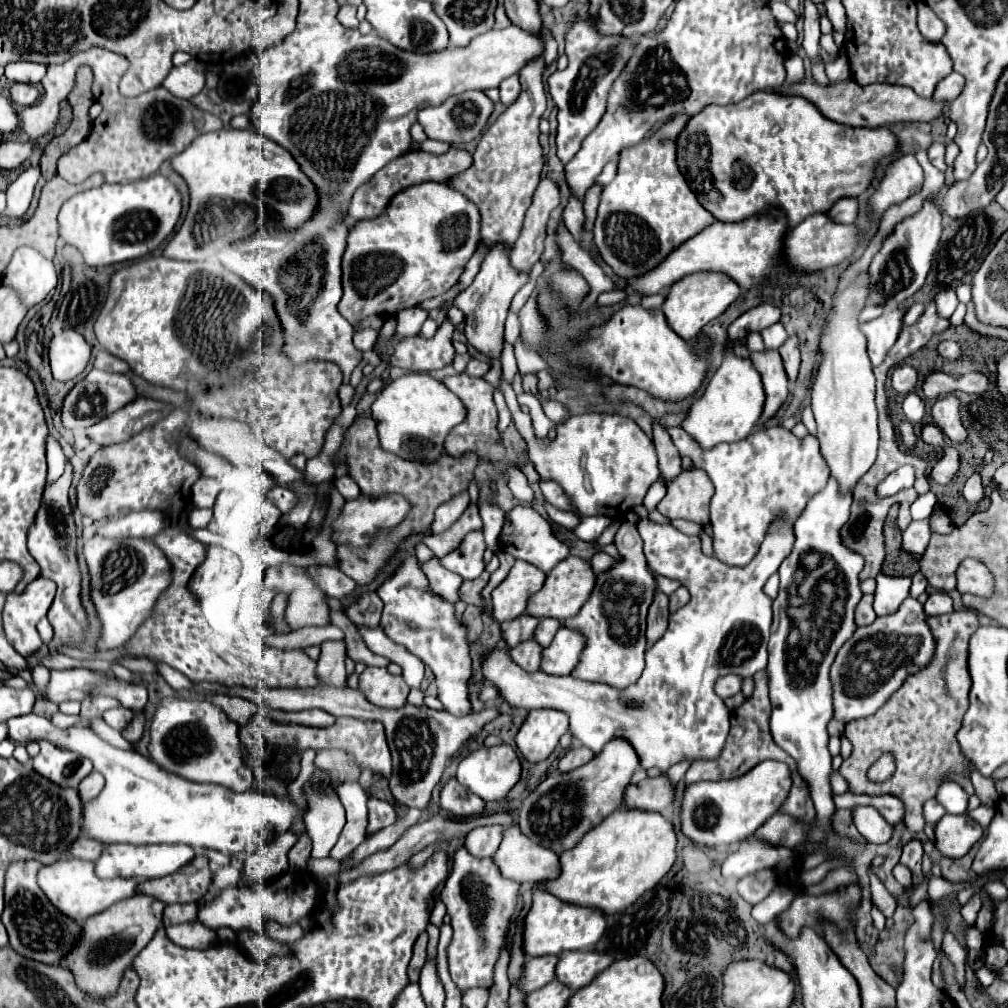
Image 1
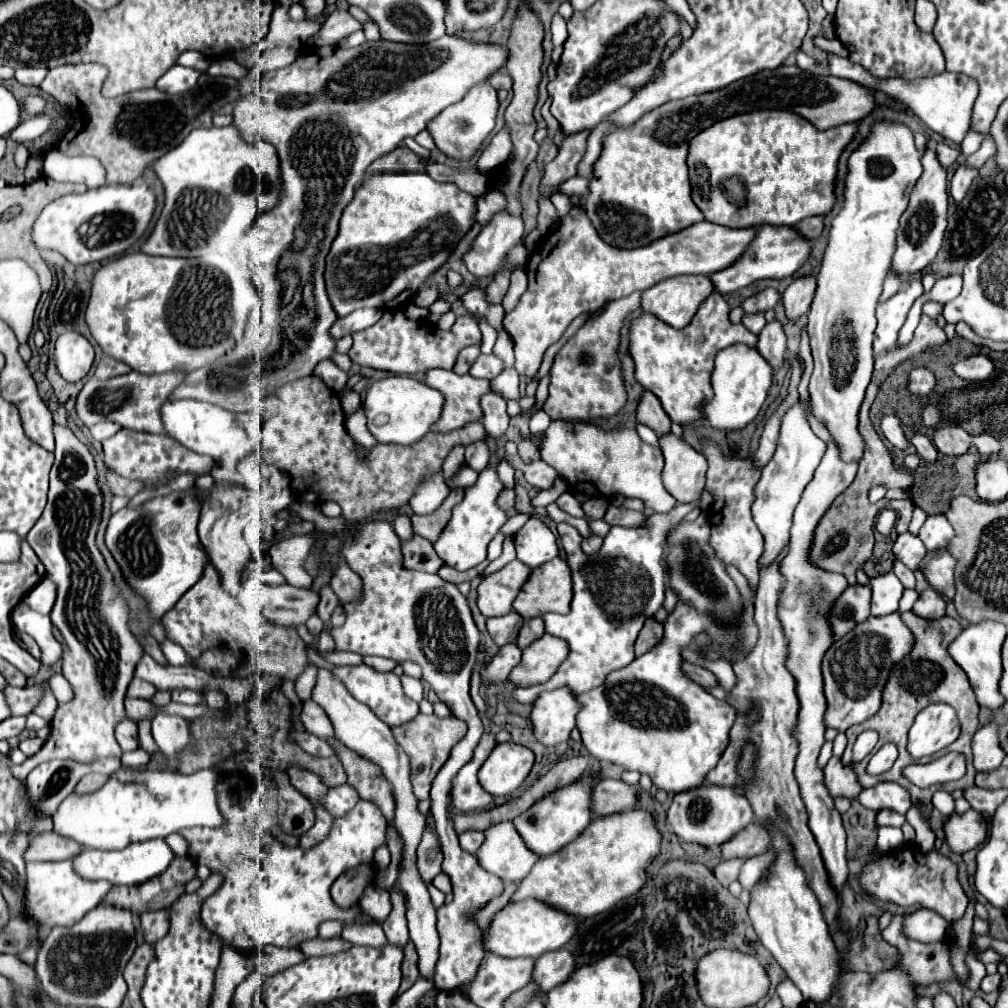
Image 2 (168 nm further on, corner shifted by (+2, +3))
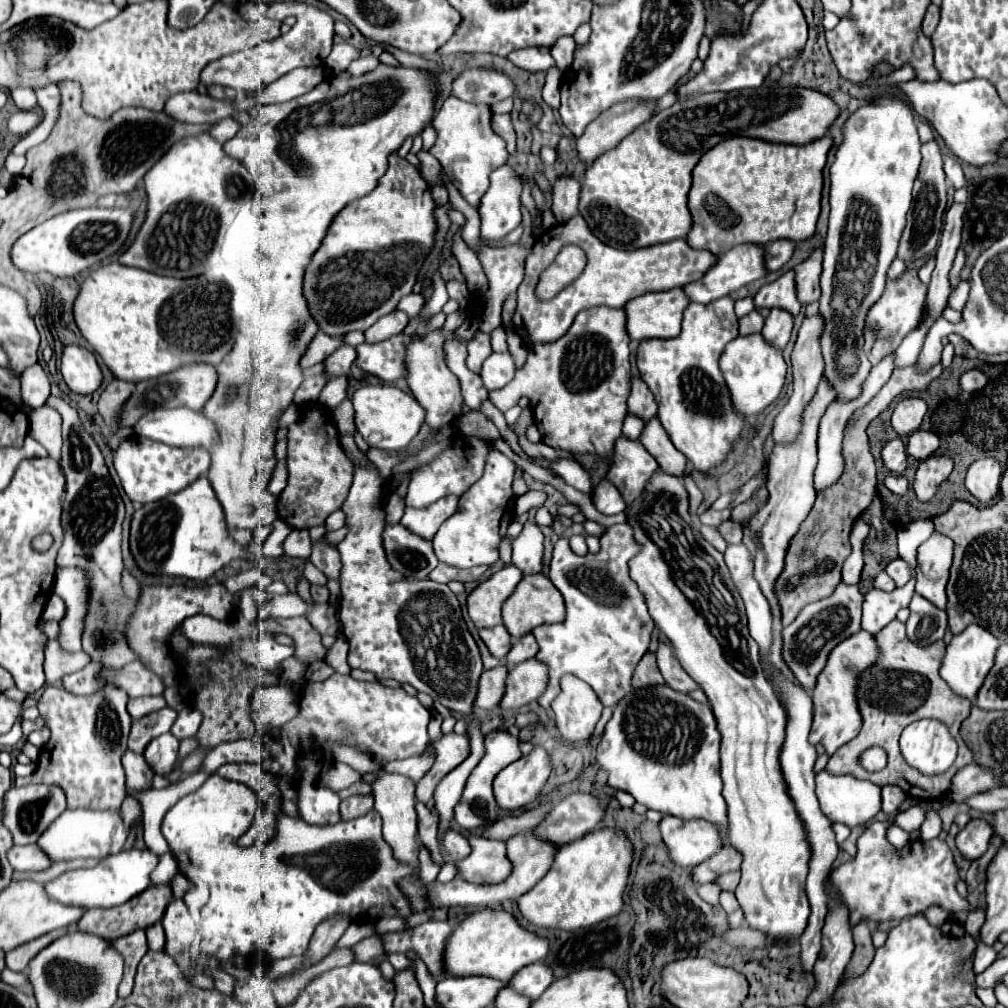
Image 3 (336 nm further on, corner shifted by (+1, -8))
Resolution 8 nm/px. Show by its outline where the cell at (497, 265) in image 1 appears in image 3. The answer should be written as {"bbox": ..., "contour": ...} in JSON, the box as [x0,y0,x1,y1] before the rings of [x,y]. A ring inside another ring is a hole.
{"bbox":[478,164,522,240],"contour":[[[510,164],[490,174],[490,188],[478,208],[484,238],[500,240],[520,226],[520,194],[522,180]]]}

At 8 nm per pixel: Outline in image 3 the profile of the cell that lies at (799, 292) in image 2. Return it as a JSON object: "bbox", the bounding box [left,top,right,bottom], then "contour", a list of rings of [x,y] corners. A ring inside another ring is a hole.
{"bbox":[796,248,822,304],"contour":[[[816,248],[796,268],[796,290],[802,304],[810,304],[820,298],[820,272],[822,272],[822,248]]]}

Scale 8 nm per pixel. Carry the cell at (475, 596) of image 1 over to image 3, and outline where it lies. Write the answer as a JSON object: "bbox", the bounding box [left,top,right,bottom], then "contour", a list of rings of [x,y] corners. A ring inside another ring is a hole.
{"bbox":[428,562,472,584],"contour":[[[442,562],[430,572],[428,578],[434,580],[434,582],[442,582],[442,584],[446,584],[446,582],[450,582],[450,580],[460,580],[460,582],[472,580],[466,570],[456,570],[456,568],[452,568],[452,566],[444,566]]]}

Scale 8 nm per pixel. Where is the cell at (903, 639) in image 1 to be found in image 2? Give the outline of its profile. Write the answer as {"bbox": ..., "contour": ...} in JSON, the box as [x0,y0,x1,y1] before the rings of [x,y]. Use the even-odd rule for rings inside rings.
{"bbox":[823,611,915,731],"contour":[[[899,611],[883,617],[869,617],[853,631],[837,639],[823,659],[827,727],[847,731],[851,725],[863,723],[865,719],[873,717],[881,707],[881,695],[883,687],[887,685],[891,667],[899,663],[899,659],[905,659],[907,651],[911,651],[913,645],[915,635],[911,635],[911,629],[903,623]]]}

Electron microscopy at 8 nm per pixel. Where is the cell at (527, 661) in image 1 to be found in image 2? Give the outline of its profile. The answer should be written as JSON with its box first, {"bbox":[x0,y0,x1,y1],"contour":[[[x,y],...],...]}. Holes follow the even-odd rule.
{"bbox":[481,643,523,681],"contour":[[[507,643],[499,649],[499,653],[493,657],[493,661],[487,667],[481,667],[481,679],[483,681],[503,681],[509,677],[511,669],[521,663],[523,651],[517,647],[517,643]]]}

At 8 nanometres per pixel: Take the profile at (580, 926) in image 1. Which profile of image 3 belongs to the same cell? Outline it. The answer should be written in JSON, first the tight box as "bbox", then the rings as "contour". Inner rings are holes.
{"bbox":[444,910,548,982],"contour":[[[476,910],[468,914],[448,936],[444,948],[444,972],[450,976],[488,976],[500,982],[520,968],[540,962],[548,954],[548,940],[524,930],[510,912],[506,910]]]}

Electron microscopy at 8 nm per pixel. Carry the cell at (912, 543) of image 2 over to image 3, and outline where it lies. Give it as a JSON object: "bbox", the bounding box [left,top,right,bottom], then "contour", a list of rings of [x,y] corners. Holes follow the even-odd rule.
{"bbox":[884,558,910,588],"contour":[[[900,558],[892,560],[892,562],[886,566],[884,572],[894,580],[894,584],[896,584],[898,588],[902,588],[902,586],[910,580],[910,568],[908,568],[908,564],[906,564],[904,560],[900,560]]]}

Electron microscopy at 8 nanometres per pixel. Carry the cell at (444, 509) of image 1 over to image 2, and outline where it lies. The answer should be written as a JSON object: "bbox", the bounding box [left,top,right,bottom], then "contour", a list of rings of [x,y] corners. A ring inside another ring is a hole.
{"bbox":[409,473,449,515],"contour":[[[443,473],[431,475],[425,479],[425,485],[419,489],[419,493],[415,493],[415,497],[409,501],[409,507],[417,515],[429,515],[431,511],[437,511],[443,499],[447,499],[447,491],[449,491],[449,485],[445,483]]]}

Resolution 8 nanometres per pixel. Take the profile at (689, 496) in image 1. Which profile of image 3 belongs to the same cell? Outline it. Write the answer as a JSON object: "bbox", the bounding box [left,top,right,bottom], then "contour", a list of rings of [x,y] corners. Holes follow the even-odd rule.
{"bbox":[640,418,688,476],"contour":[[[650,418],[644,424],[644,430],[640,434],[640,442],[656,458],[662,472],[676,474],[676,476],[684,474],[688,460],[684,454],[676,452],[674,444],[670,442],[670,438],[668,438],[668,434],[658,418]]]}

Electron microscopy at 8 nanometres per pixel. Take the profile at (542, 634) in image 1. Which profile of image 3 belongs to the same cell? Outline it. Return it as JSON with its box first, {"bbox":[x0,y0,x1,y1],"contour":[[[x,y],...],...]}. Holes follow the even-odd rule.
{"bbox":[506,634,538,666],"contour":[[[526,634],[526,636],[522,636],[520,640],[514,642],[512,650],[506,656],[506,662],[508,662],[508,666],[516,666],[516,664],[520,664],[520,662],[524,662],[528,658],[534,658],[536,652],[538,652],[536,638],[532,634]]]}

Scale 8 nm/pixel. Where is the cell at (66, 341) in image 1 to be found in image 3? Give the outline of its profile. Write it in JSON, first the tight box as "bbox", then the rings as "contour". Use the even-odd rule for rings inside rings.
{"bbox":[60,346,102,394],"contour":[[[66,346],[60,362],[60,372],[68,388],[76,394],[92,394],[102,384],[102,370],[94,354],[82,346]]]}

